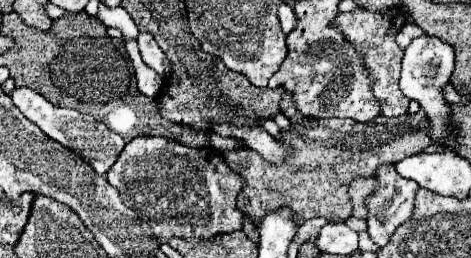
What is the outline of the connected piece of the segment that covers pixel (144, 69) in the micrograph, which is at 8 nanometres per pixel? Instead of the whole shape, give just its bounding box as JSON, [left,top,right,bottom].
[126,40,162,98]

